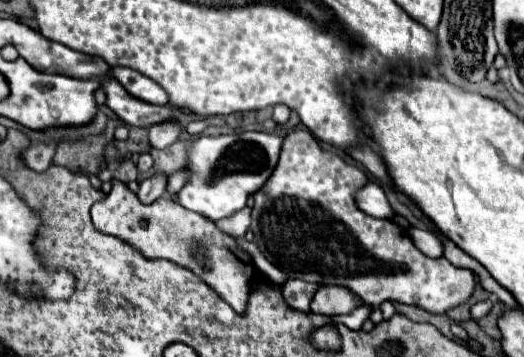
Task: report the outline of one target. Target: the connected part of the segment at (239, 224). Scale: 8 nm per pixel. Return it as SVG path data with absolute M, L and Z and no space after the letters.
M244 207L240 211L236 211L234 215L226 217L226 219L220 219L214 223L220 231L224 233L230 233L232 237L244 237L248 227L250 227L250 207Z

